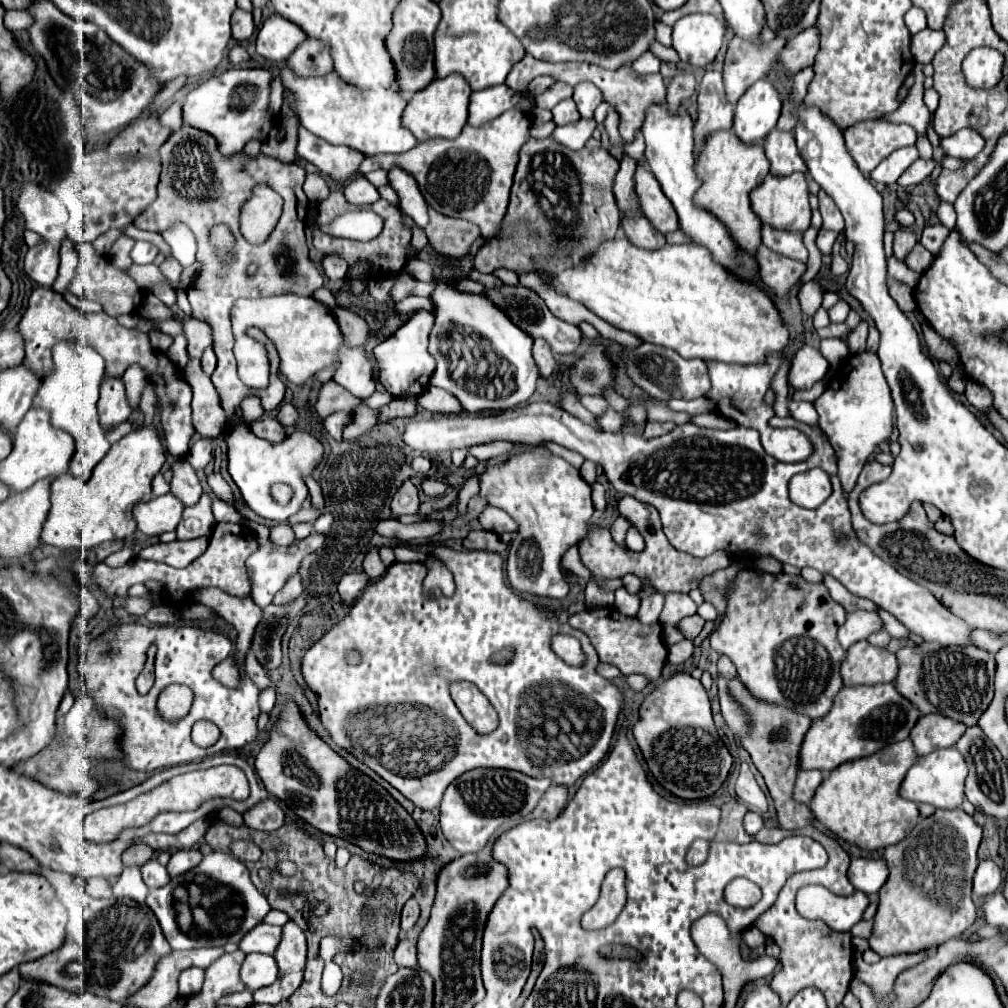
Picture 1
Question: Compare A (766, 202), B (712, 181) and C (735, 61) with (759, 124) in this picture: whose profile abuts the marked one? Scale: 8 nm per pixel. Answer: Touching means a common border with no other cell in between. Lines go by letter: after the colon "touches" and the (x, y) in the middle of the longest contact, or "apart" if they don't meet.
A: apart
B: touches (742, 141)
C: touches (747, 89)

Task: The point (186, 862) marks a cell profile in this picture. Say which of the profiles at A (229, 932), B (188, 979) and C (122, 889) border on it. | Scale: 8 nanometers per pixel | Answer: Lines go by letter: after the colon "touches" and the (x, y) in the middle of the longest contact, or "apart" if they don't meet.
A: touches (187, 871)
B: apart
C: apart

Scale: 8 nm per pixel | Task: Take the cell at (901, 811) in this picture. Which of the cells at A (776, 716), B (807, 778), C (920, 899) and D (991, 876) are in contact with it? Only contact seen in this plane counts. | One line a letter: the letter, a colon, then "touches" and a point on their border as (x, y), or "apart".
A: touches (810, 810)
B: touches (816, 789)
C: touches (904, 836)
D: apart

